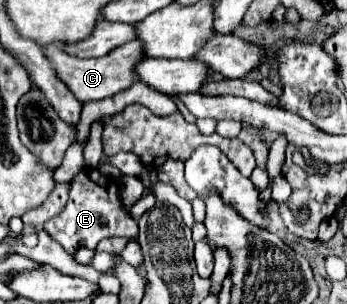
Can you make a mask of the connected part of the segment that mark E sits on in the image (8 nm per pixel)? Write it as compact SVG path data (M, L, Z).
M85 168L81 170L73 180L71 180L71 192L69 192L69 202L65 210L43 224L43 228L67 250L75 252L79 246L95 250L99 240L107 236L125 236L125 238L135 238L137 236L137 222L127 214L127 208L123 206L121 200L121 188L117 182L103 178L97 170Z

